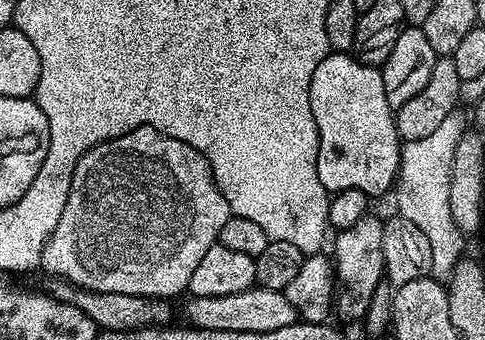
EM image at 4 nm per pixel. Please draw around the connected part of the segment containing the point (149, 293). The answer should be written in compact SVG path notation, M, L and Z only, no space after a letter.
M139 126L130 132L126 132L117 138L109 138L107 142L99 142L94 148L90 148L78 160L78 164L72 173L70 180L70 196L66 200L66 208L62 208L62 216L58 219L58 226L44 243L43 269L48 269L49 275L57 278L65 278L75 286L81 286L84 290L94 292L114 292L115 294L133 294L143 298L163 298L172 300L175 294L184 294L190 284L190 276L194 276L194 268L202 261L202 256L210 247L217 245L219 233L229 217L233 215L230 204L226 204L226 196L218 188L214 176L210 172L210 164L190 144L182 140L174 140L162 132L158 132L149 126Z

